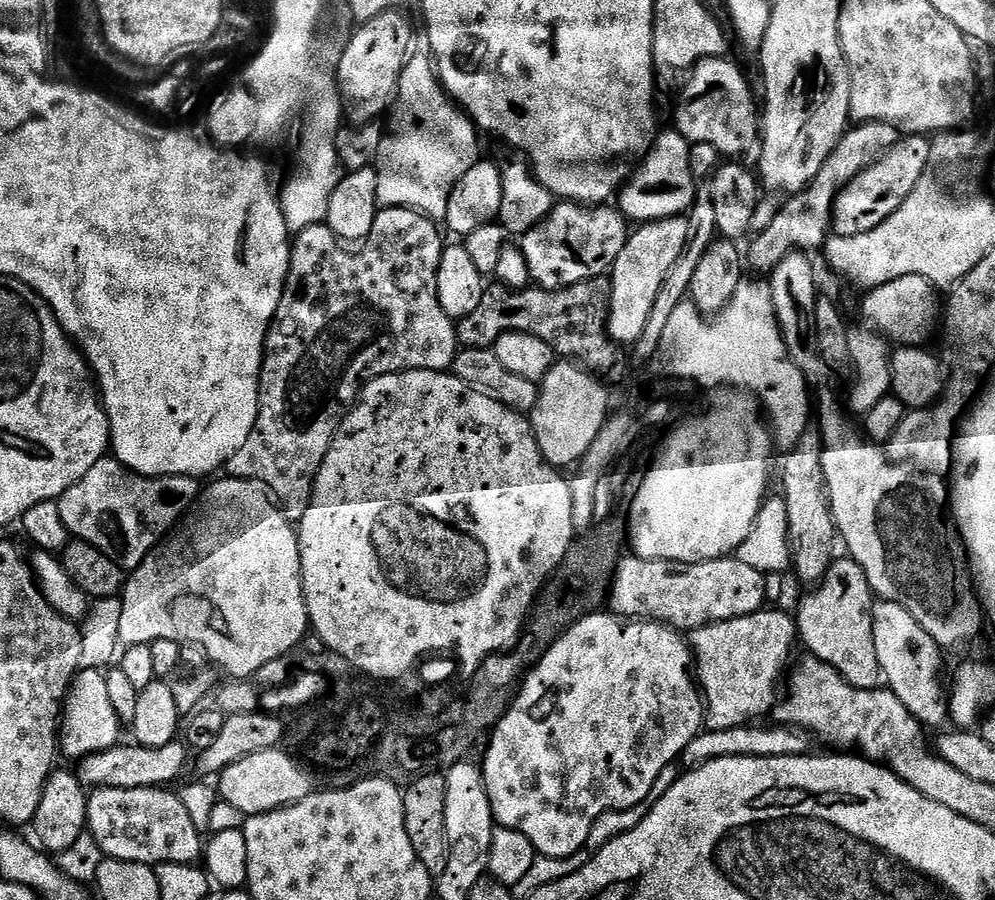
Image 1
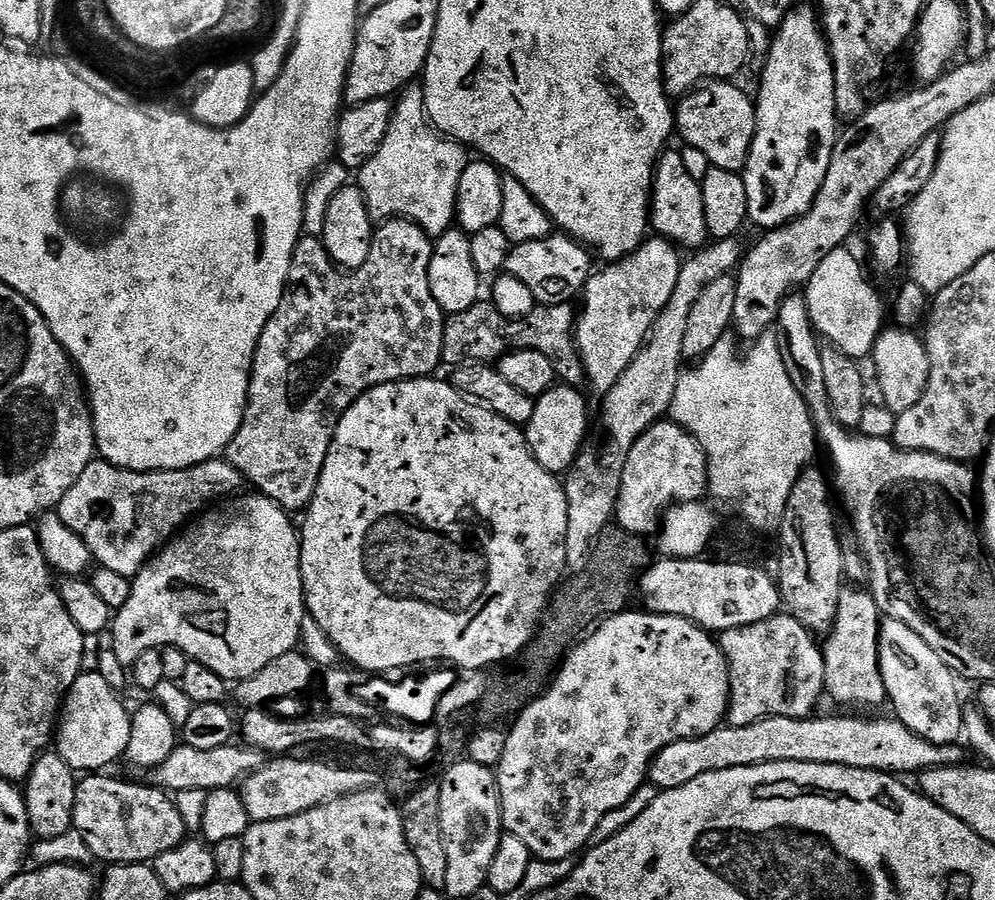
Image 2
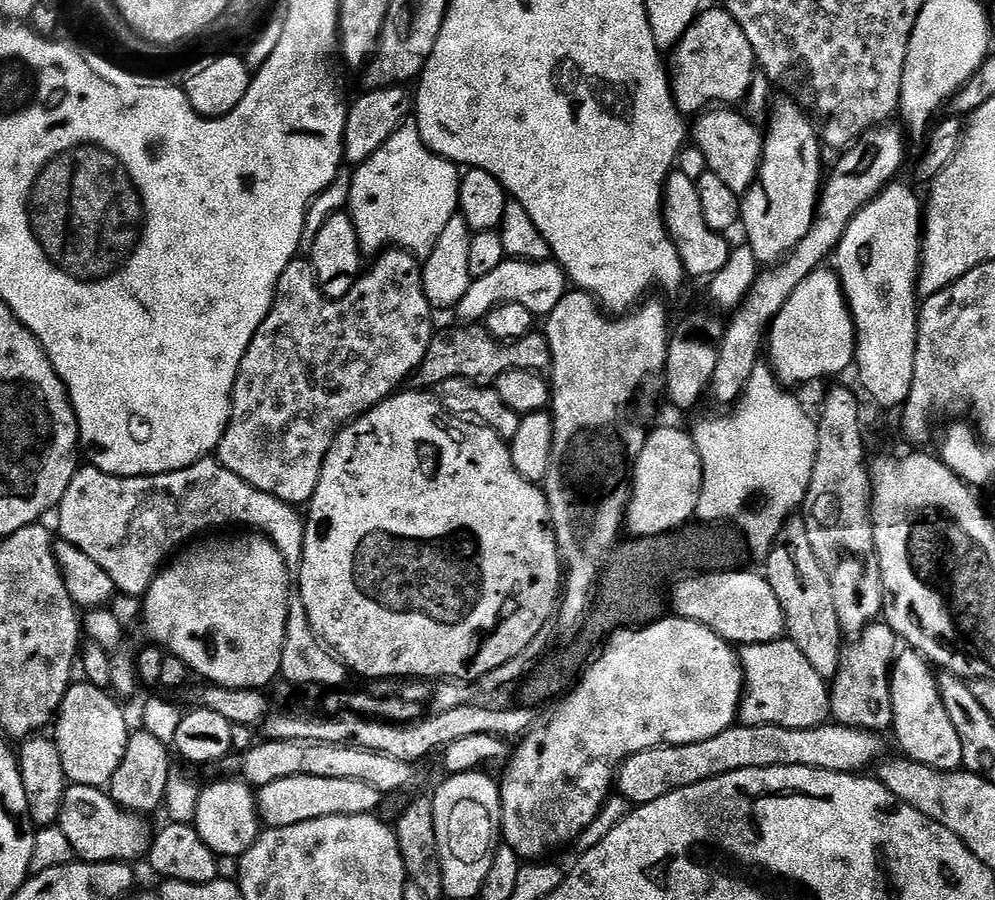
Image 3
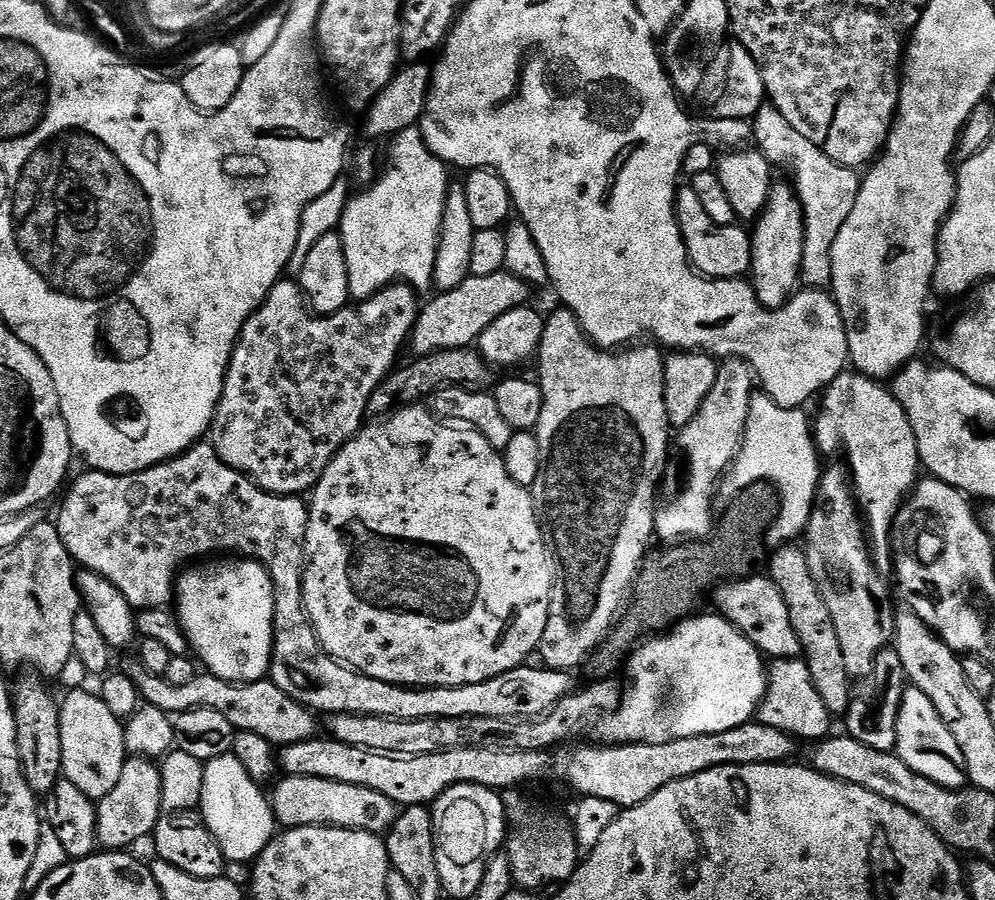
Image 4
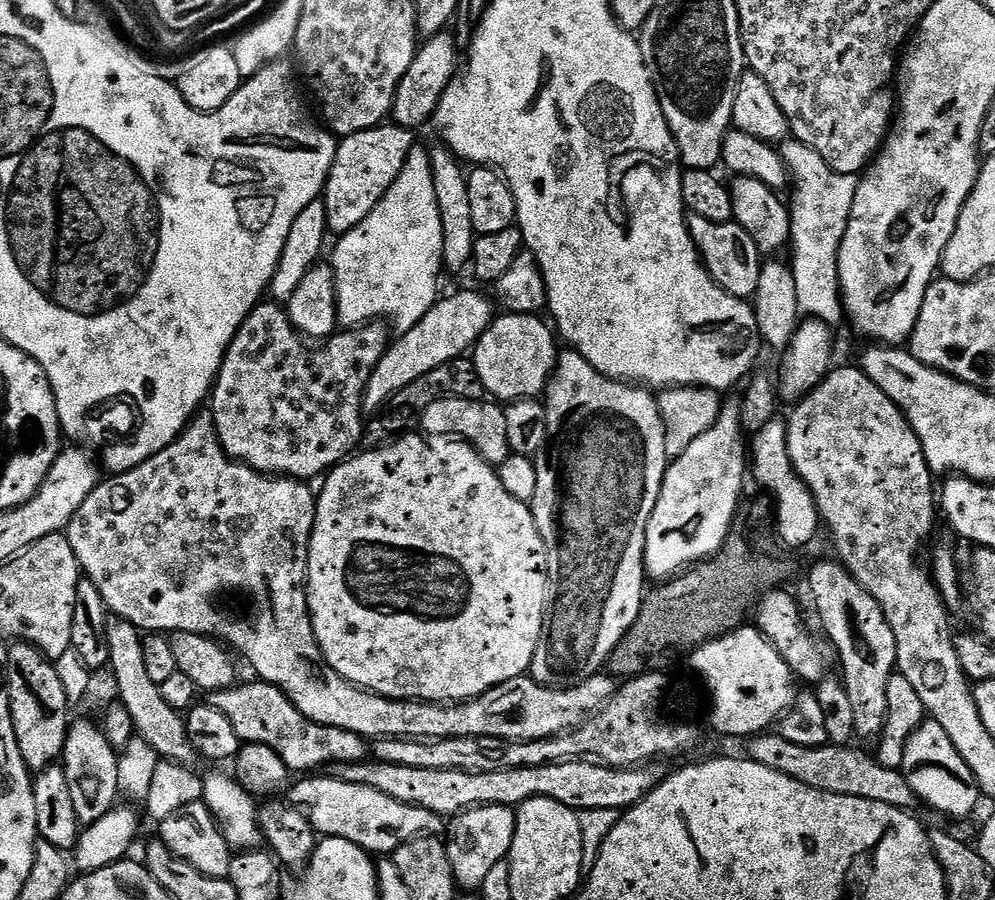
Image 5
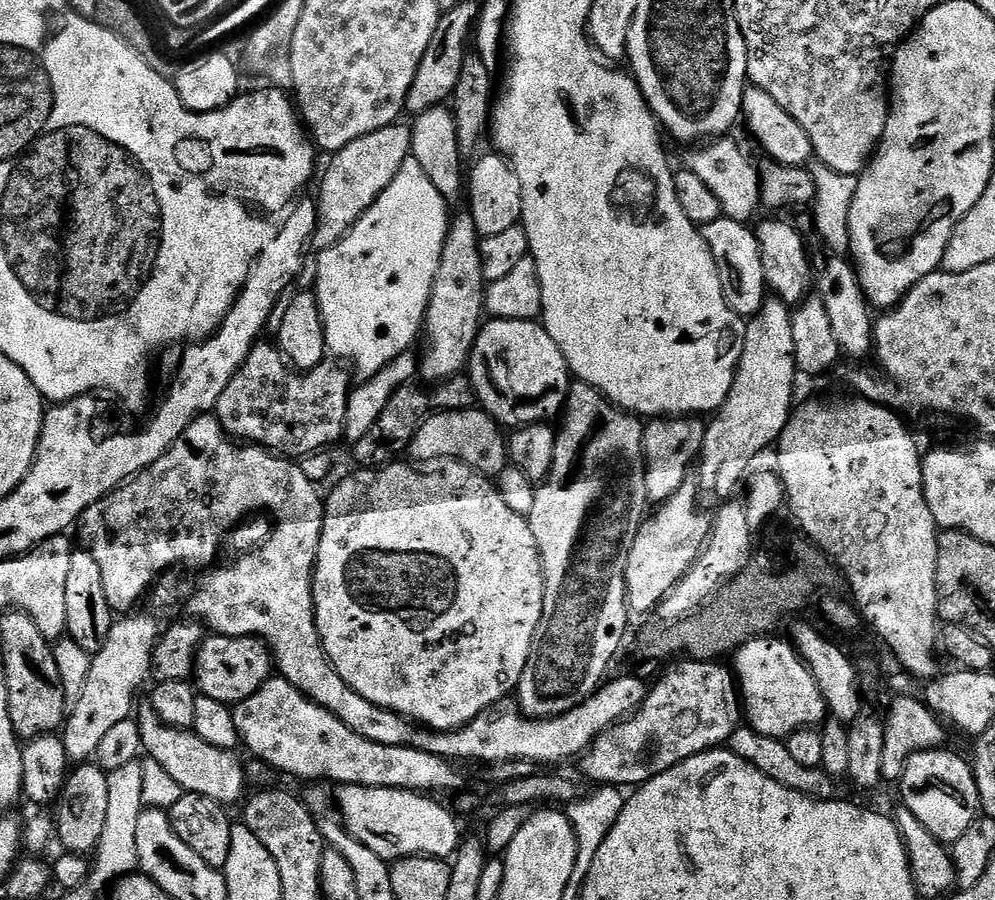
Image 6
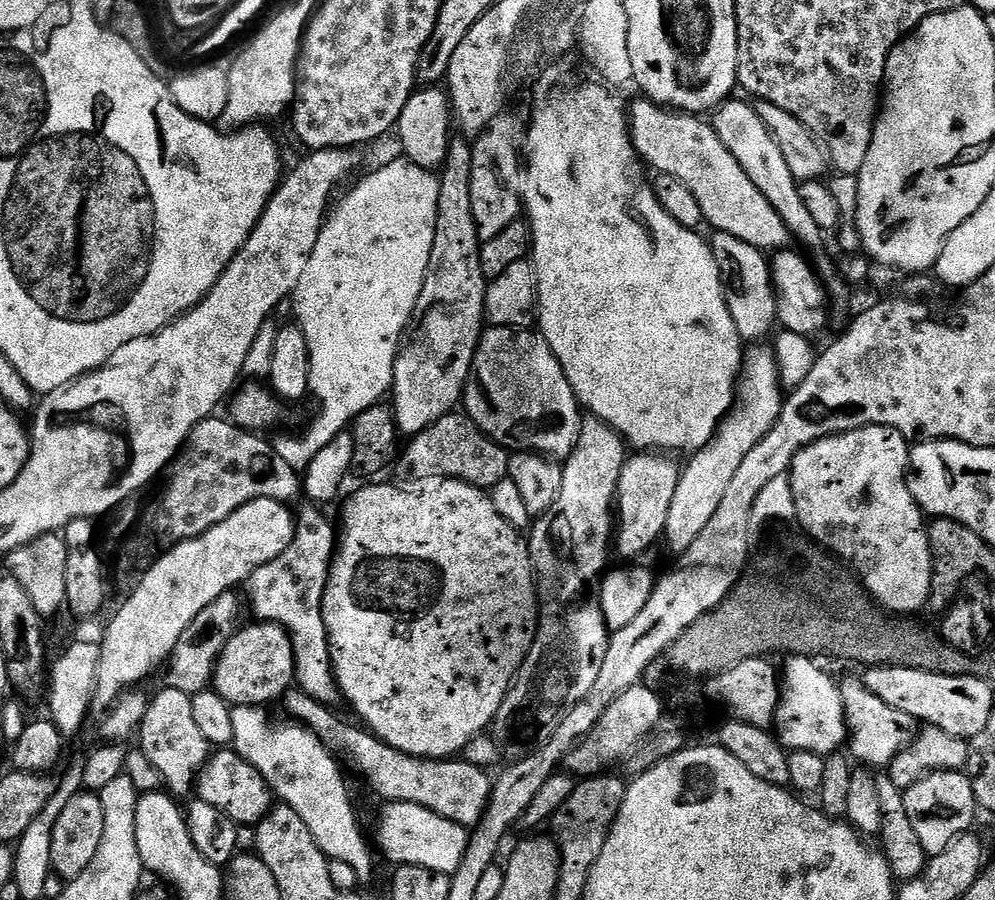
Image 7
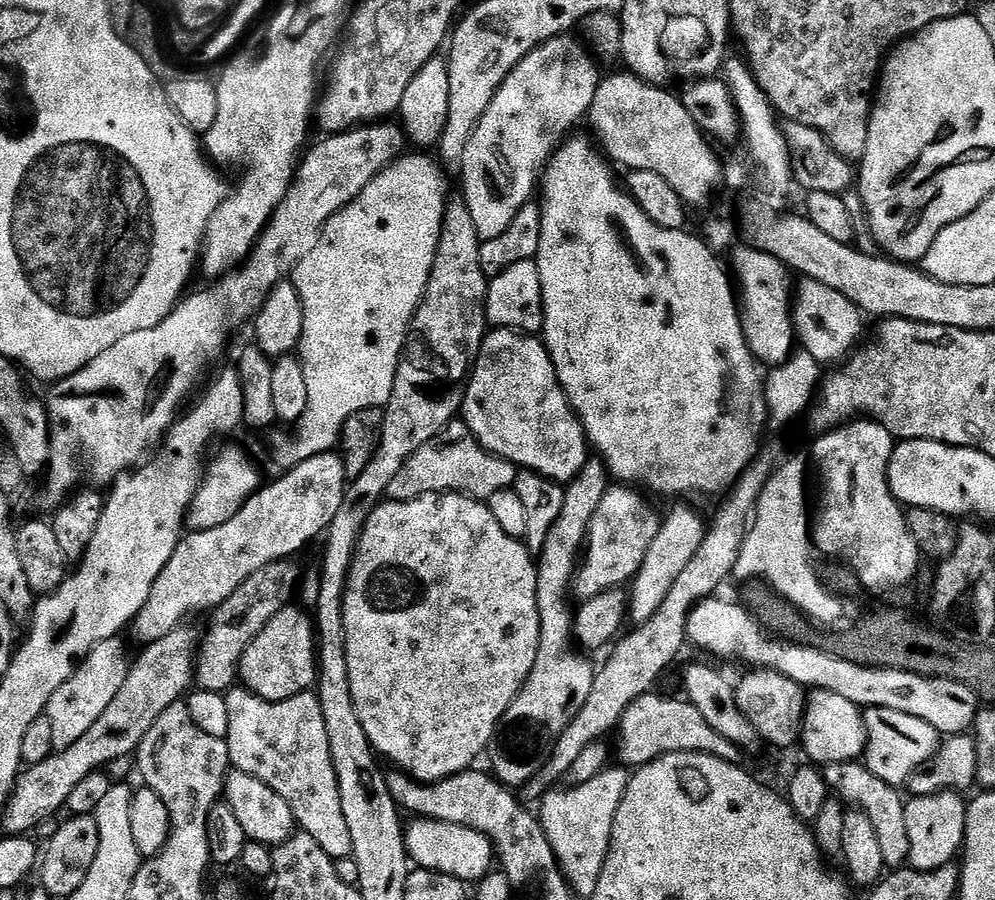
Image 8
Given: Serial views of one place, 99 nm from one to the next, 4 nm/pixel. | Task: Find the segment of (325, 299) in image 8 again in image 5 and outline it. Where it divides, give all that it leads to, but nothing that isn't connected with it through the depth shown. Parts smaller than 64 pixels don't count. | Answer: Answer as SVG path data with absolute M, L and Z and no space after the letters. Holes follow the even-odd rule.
M414 147L397 180L373 212L336 240L330 263L336 272L336 319L345 329L385 320L397 328L397 333L409 332L426 318L441 295L442 214L434 195L428 154L427 147Z

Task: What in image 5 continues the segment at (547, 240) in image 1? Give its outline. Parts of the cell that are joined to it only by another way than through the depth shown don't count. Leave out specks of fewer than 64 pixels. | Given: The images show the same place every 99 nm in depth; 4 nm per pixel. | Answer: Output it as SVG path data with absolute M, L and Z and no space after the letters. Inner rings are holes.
M456 292L453 296L446 296L437 299L436 305L428 311L426 318L422 318L422 322L418 322L418 326L396 338L400 340L393 339L389 343L374 374L370 374L370 382L364 391L365 413L372 414L383 409L395 392L410 386L410 382L422 378L422 374L430 374L430 370L446 362L461 359L467 353L464 351L467 348L469 351L492 324L493 301L488 301L482 293Z

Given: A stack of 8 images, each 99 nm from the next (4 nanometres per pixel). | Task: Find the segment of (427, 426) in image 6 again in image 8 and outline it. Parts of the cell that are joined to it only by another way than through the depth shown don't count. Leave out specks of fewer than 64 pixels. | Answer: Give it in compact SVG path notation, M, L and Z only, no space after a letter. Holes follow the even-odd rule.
M457 418L405 462L390 482L386 496L388 500L413 500L415 496L427 496L429 492L458 492L462 496L487 498L495 492L511 489L517 475L517 469L509 460L486 451L463 419Z

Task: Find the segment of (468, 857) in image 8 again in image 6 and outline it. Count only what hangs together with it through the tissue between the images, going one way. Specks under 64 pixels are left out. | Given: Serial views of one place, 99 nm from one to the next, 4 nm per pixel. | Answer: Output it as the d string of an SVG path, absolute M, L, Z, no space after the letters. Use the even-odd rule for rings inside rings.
M346 784L335 789L336 800L340 803L339 819L346 831L362 846L374 850L378 858L395 862L404 856L434 856L438 860L455 857L461 843L460 828L456 820L439 804L439 799L419 792L407 792L404 788L367 788Z

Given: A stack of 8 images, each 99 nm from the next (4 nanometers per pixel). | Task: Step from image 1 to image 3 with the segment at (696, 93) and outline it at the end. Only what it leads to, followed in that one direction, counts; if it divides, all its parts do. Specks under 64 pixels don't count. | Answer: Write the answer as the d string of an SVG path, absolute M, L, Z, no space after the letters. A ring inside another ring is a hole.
M728 106L713 107L696 122L694 144L705 155L708 171L718 174L718 178L737 194L749 192L760 173L760 155L764 149L761 129L749 121L743 111Z

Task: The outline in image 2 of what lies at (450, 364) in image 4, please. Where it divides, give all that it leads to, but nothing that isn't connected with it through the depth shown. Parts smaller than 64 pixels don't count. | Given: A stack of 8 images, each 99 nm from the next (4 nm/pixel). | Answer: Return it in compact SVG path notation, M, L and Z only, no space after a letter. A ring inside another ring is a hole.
M478 302L470 306L470 310L445 319L443 363L459 366L469 362L496 362L509 350L534 350L550 358L550 366L554 366L557 377L565 385L583 385L586 380L584 366L574 339L578 312L572 307L571 303L538 306L521 320L508 321L491 302Z

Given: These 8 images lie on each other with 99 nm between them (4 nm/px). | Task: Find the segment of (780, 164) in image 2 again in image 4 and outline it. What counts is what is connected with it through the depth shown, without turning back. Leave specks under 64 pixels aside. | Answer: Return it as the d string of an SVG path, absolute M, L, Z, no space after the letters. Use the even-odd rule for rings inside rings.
M773 183L764 213L751 229L752 271L750 283L763 308L775 310L784 307L798 291L801 283L804 220L803 208L791 183Z

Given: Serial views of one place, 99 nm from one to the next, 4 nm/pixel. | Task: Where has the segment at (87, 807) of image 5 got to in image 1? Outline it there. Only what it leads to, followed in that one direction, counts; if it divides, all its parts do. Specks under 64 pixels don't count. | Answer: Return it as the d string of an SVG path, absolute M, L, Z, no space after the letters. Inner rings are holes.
M83 669L77 672L68 687L68 697L62 705L58 748L73 762L79 762L85 756L105 752L121 743L122 725L118 714L114 714L114 705L110 702L110 694L106 691L106 675L98 669Z

